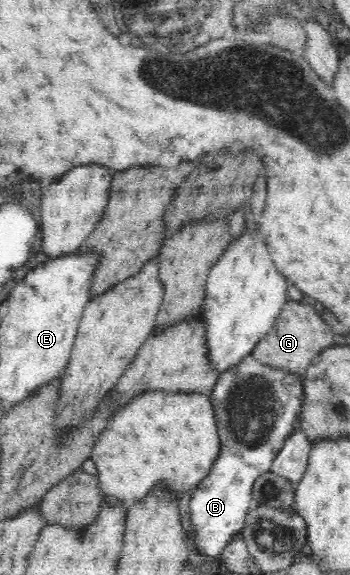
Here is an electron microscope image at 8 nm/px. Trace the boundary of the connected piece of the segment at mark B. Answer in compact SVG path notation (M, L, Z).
M252 354L241 359L237 367L233 367L230 371L223 371L219 375L219 380L209 397L216 415L221 451L213 462L209 475L197 484L190 501L191 521L194 527L192 537L194 544L191 547L195 547L195 550L199 550L201 554L213 558L220 557L233 535L237 535L243 529L253 499L254 483L262 473L270 471L271 463L275 461L290 435L297 430L301 403L305 397L303 381L303 377L257 362Z

